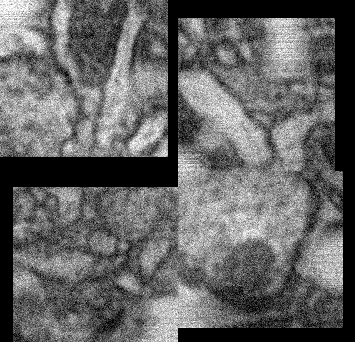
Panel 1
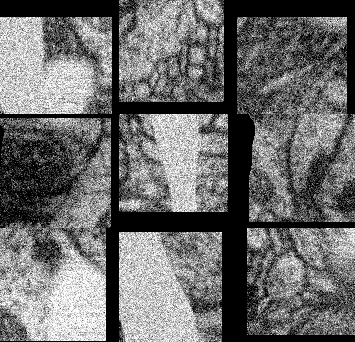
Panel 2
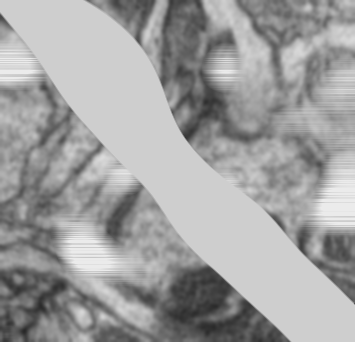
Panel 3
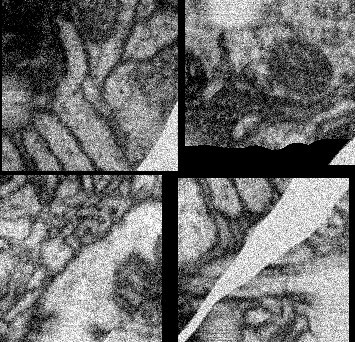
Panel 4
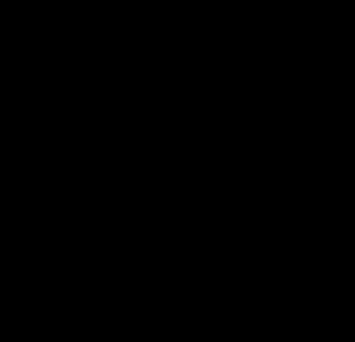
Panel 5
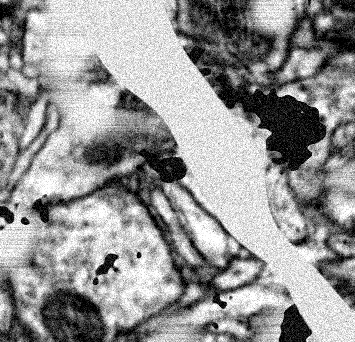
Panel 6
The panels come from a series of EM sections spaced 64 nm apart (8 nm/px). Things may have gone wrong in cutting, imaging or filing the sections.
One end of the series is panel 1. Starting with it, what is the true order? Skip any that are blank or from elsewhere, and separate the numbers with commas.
1, 3, 4, 6, 2

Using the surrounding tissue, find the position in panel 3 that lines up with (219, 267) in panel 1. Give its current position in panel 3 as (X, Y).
(175, 289)

